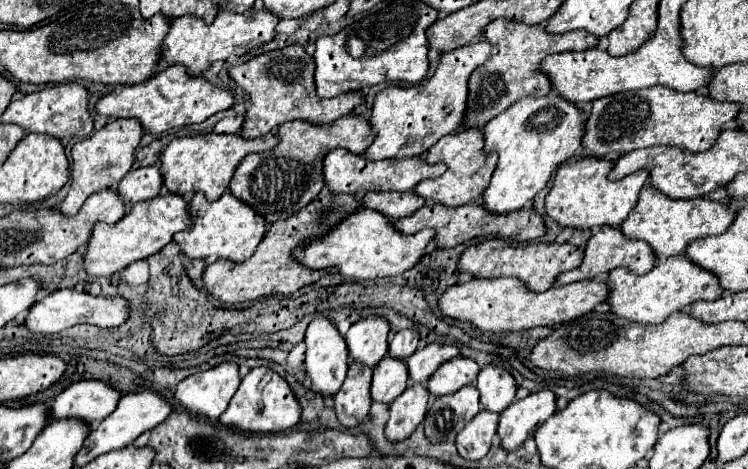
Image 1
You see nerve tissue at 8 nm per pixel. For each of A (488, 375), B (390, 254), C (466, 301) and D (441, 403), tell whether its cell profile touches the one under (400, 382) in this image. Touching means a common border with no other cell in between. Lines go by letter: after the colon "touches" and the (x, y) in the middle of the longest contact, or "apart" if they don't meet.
A: apart
B: apart
C: apart
D: apart

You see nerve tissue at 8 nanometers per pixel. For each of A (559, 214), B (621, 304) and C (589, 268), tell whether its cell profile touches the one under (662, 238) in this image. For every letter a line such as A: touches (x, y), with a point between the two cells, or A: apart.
A: touches (635, 204)
B: touches (670, 257)
C: touches (640, 240)

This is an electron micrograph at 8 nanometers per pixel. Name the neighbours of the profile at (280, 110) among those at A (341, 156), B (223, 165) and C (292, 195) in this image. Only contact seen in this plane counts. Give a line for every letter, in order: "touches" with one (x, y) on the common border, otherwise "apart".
A: apart
B: touches (256, 137)
C: touches (311, 121)

